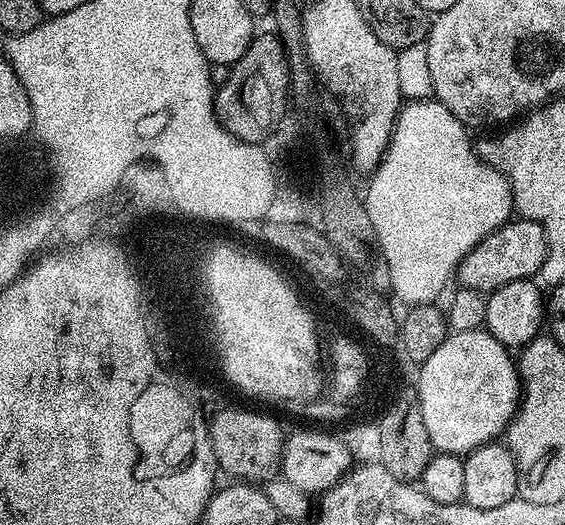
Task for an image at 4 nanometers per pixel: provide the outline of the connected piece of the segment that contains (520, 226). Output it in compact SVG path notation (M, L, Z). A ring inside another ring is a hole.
M524 219L510 220L491 235L487 235L463 258L455 274L456 280L466 289L477 289L483 294L503 287L507 283L528 281L541 272L549 254L547 235L543 227L534 221Z

